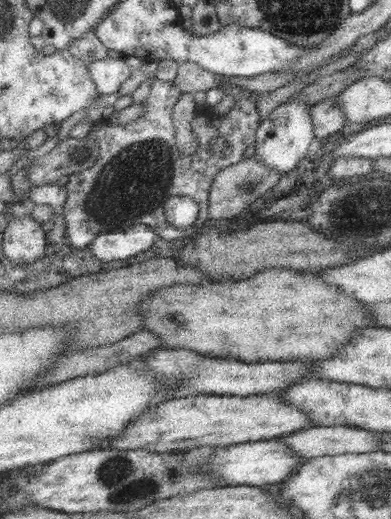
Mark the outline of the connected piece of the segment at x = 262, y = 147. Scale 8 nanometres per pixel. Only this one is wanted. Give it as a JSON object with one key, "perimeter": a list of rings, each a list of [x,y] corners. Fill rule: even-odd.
{"perimeter":[[[291,99],[280,105],[268,120],[262,123],[257,137],[256,155],[269,168],[279,174],[293,171],[305,157],[313,139],[316,138],[316,125],[313,125],[312,105],[305,104],[304,99]]]}

